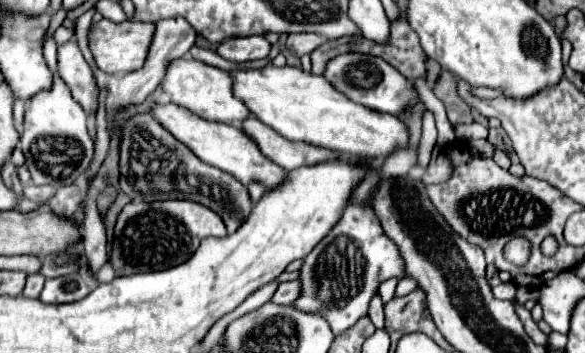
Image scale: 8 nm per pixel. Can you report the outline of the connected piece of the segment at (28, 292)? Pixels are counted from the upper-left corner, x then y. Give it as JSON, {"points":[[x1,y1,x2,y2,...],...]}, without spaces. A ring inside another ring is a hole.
{"points":[[32,274,32,276,28,276,28,282,26,282,26,286,24,286,22,296,26,296,26,298,34,298,34,300,36,300,36,298,40,296,42,288,44,288,44,276,40,276,40,274]]}

